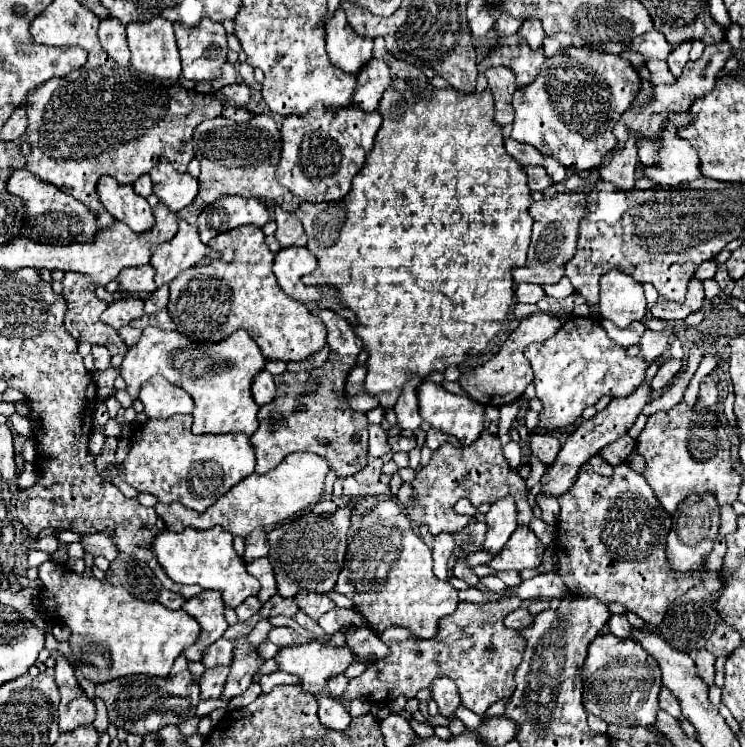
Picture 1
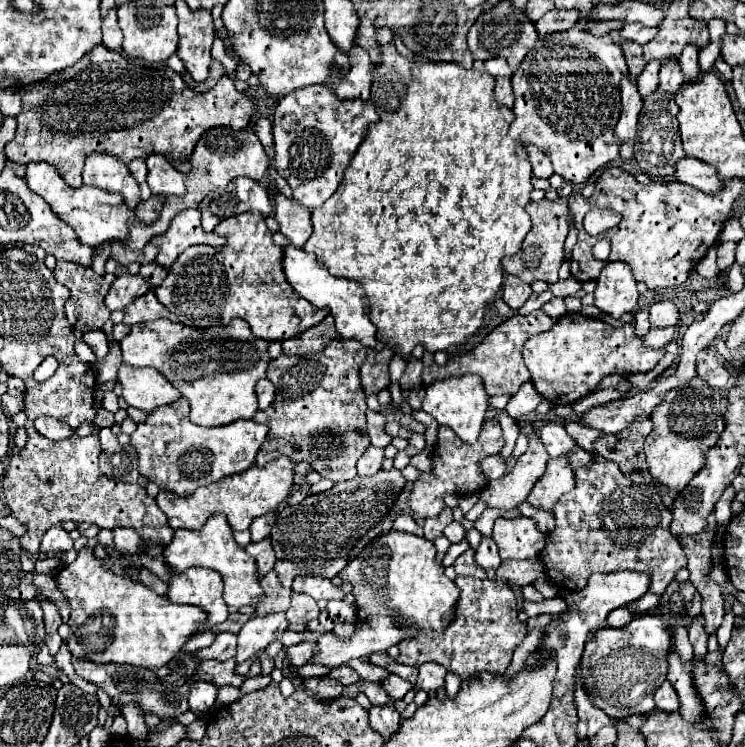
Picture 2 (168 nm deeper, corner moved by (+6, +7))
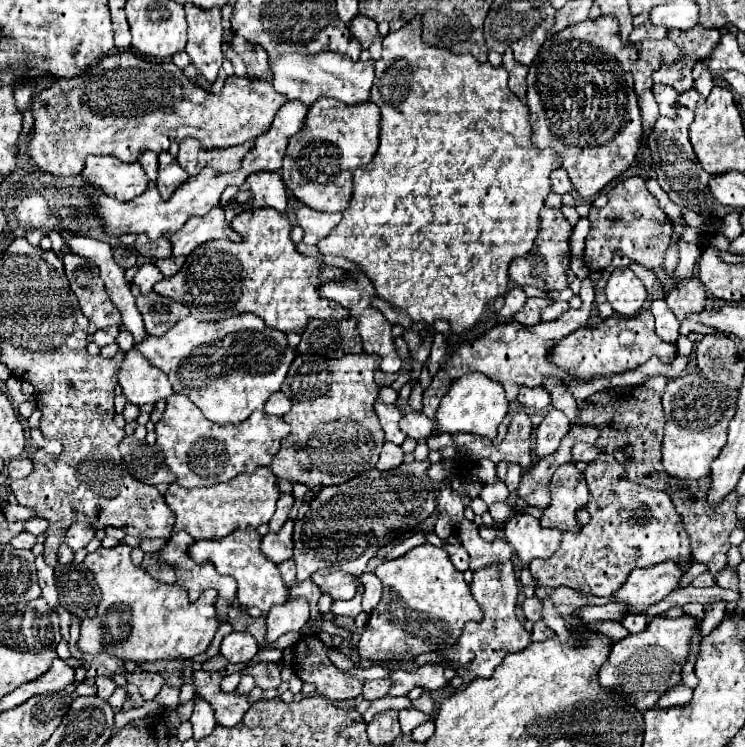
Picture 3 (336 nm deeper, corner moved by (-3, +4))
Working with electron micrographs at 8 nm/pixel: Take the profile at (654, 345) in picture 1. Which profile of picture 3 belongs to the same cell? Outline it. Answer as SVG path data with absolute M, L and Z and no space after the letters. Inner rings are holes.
M692 279L692 281L680 281L676 291L670 291L666 295L666 303L670 307L670 311L676 315L678 321L688 319L688 315L702 311L704 303L706 303L706 289L700 283L700 279Z

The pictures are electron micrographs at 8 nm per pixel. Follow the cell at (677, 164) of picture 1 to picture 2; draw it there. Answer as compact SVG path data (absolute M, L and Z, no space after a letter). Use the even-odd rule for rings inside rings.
M695 158L679 160L675 178L683 184L703 190L705 194L717 194L717 190L723 190L723 184L725 184L723 180L719 180L715 166L707 166L705 162L699 162Z

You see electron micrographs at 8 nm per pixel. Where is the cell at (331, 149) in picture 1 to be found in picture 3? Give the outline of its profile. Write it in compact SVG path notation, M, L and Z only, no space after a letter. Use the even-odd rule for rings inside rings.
M332 97L316 99L302 129L288 141L282 181L310 209L344 211L352 197L352 171L372 161L380 137L380 109L372 101L344 105Z

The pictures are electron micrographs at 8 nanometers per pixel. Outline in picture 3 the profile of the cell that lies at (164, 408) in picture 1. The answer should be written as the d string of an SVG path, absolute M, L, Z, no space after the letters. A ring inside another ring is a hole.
M136 349L124 355L124 361L118 371L120 387L126 399L134 405L156 403L160 399L168 399L174 391L166 379L166 375L148 363Z

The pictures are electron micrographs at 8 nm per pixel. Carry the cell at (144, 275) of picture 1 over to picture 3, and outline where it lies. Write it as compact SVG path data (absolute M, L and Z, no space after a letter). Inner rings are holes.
M140 235L134 243L134 249L138 255L148 259L166 259L172 253L172 245L166 237L160 237L160 241L148 241L148 237Z

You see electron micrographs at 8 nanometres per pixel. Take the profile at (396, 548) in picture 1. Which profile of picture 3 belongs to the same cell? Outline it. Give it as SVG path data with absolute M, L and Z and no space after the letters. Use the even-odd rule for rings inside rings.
M432 543L418 545L398 559L384 561L374 569L374 575L382 581L384 591L378 607L370 613L370 625L356 645L360 659L372 663L410 661L420 653L454 645L466 621L482 619L462 573L452 565L448 553Z

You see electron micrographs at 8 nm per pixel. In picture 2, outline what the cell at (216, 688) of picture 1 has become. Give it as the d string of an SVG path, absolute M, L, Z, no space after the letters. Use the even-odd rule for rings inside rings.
M199 680L195 684L191 684L189 688L189 710L197 716L197 718L209 718L209 710L213 708L217 698L217 688L211 682Z

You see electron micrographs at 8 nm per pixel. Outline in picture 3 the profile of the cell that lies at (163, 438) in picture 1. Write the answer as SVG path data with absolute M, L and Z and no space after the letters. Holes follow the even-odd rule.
M180 393L168 397L166 411L156 423L156 445L164 453L164 463L176 475L176 483L186 489L210 487L230 481L240 473L254 473L262 465L270 465L274 453L280 449L282 437L290 433L288 423L264 411L252 413L240 425L216 425L208 421L200 409Z

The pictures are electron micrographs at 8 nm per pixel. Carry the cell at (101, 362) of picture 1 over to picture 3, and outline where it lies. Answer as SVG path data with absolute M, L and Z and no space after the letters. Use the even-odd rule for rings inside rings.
M114 325L114 327L108 327L108 329L98 329L98 331L92 335L92 339L94 339L94 343L96 343L98 347L104 347L104 345L114 343L116 337L118 337L118 333L120 333L120 327Z

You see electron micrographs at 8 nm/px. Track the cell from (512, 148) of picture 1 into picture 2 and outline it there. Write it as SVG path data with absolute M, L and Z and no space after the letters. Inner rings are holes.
M527 146L529 152L529 160L533 164L533 176L535 178L551 178L553 176L553 166L551 160L537 148L537 146Z

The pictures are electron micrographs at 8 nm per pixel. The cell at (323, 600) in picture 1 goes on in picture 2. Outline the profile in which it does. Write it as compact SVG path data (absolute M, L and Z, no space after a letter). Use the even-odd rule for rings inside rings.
M297 576L293 580L293 590L295 592L305 592L313 596L315 600L343 600L345 594L341 586L335 586L329 578L319 578L319 576Z

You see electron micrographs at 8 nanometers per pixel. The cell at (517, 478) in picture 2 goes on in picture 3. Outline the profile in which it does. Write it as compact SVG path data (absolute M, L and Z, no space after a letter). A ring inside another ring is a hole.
M552 409L536 427L536 459L540 461L552 455L558 449L562 437L568 433L568 429L570 425L564 413L560 413L558 409Z

